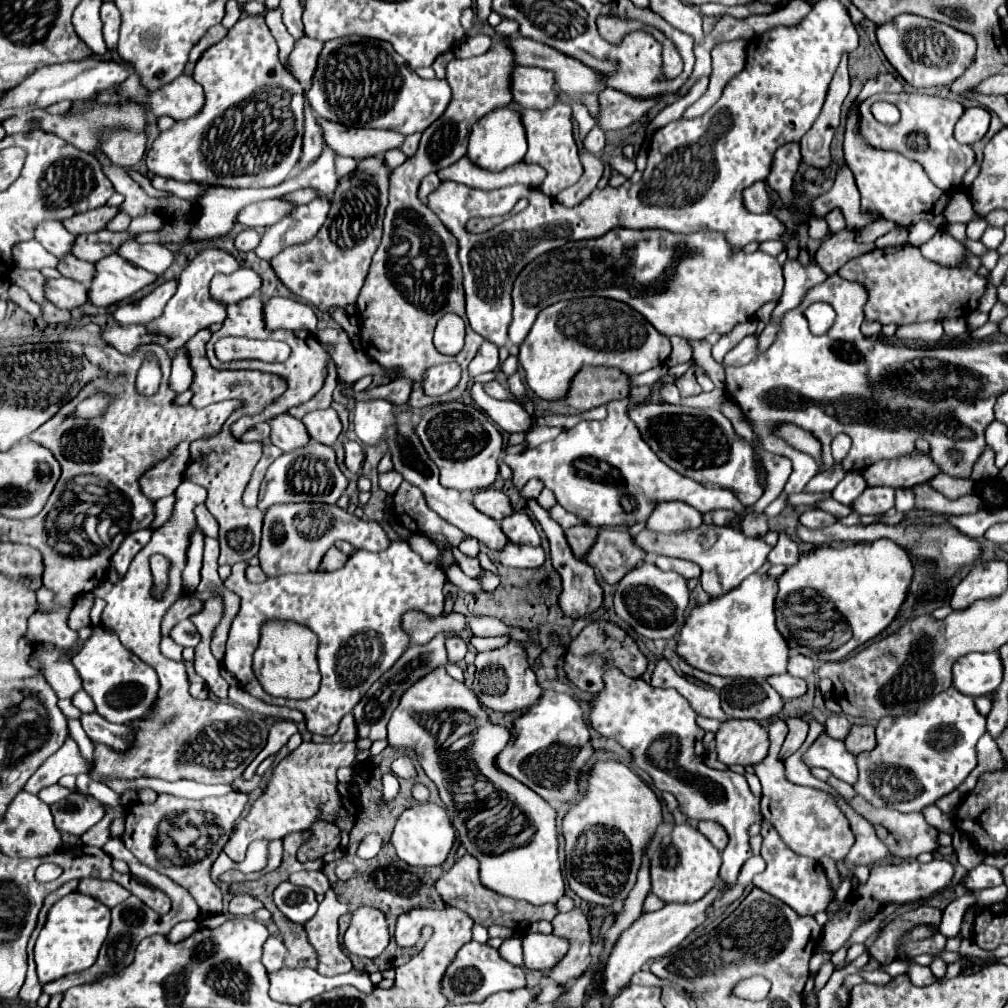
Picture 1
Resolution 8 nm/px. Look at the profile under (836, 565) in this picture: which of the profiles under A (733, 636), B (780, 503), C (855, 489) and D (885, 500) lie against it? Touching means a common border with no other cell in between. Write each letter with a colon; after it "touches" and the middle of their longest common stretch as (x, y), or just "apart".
A: touches (775, 619)
B: apart
C: apart
D: apart

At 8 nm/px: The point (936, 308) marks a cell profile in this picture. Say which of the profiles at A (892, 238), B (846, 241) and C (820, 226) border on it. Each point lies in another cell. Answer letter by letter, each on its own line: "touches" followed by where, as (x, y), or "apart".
A: touches (892, 246)
B: touches (855, 257)
C: apart

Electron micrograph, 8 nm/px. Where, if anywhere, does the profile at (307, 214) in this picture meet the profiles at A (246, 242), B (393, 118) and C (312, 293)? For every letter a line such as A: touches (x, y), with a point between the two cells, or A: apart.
A: touches (259, 241)
B: apart
C: touches (312, 236)

